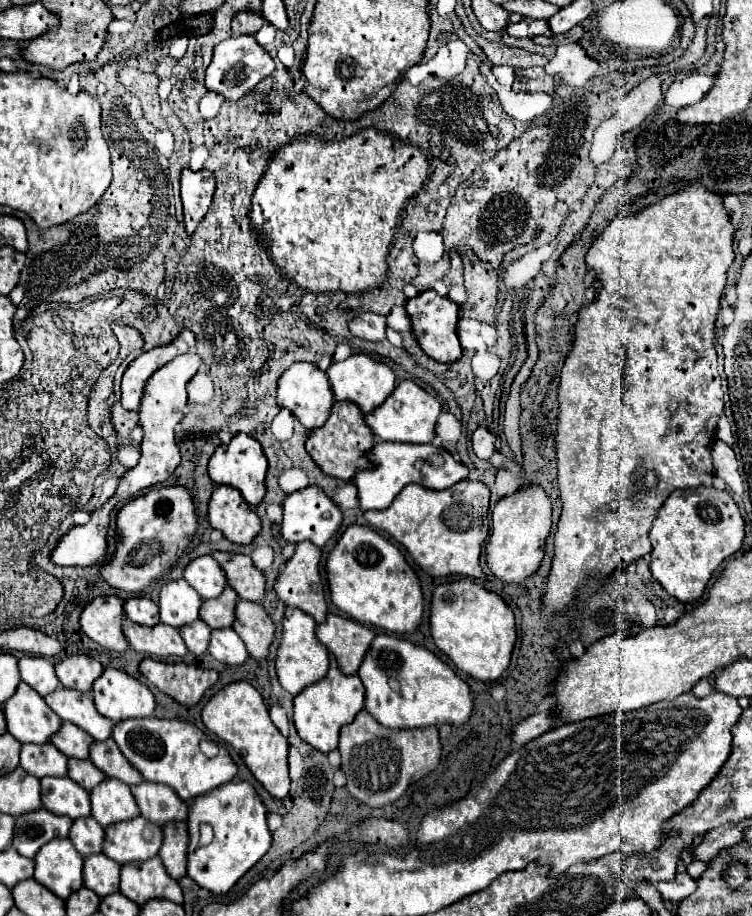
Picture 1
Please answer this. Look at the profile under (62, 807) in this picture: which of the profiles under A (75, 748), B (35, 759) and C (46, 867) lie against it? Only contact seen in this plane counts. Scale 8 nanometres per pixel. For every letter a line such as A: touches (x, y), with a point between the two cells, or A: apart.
A: apart
B: touches (53, 776)
C: apart

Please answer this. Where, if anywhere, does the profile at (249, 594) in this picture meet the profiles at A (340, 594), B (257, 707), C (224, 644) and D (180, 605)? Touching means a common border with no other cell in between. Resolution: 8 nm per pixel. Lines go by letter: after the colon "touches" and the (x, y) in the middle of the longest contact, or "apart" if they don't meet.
A: apart
B: apart
C: apart
D: apart

